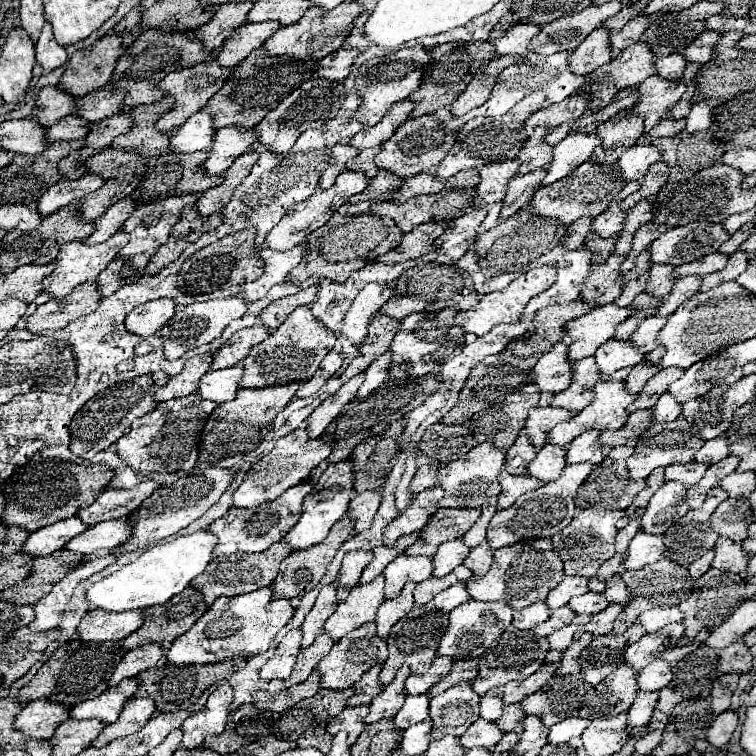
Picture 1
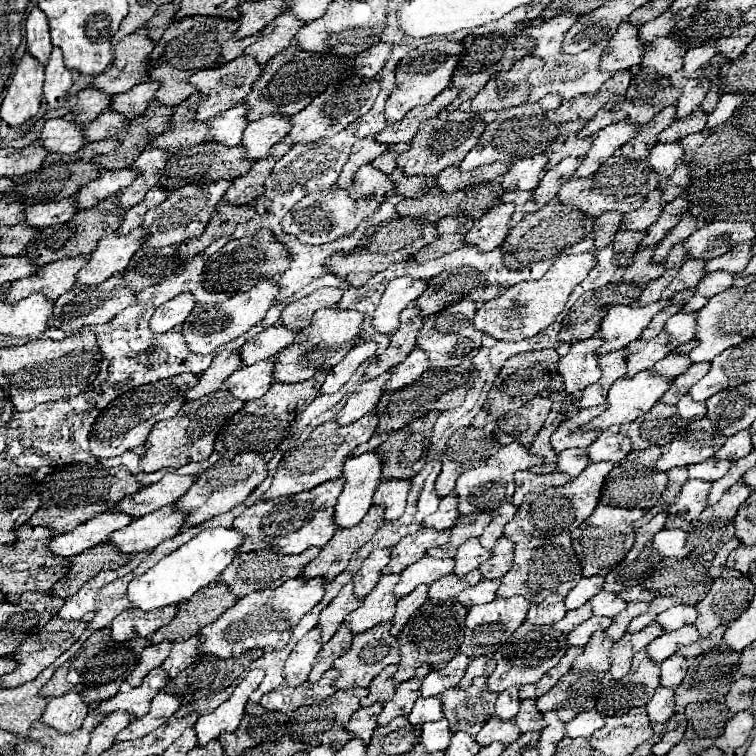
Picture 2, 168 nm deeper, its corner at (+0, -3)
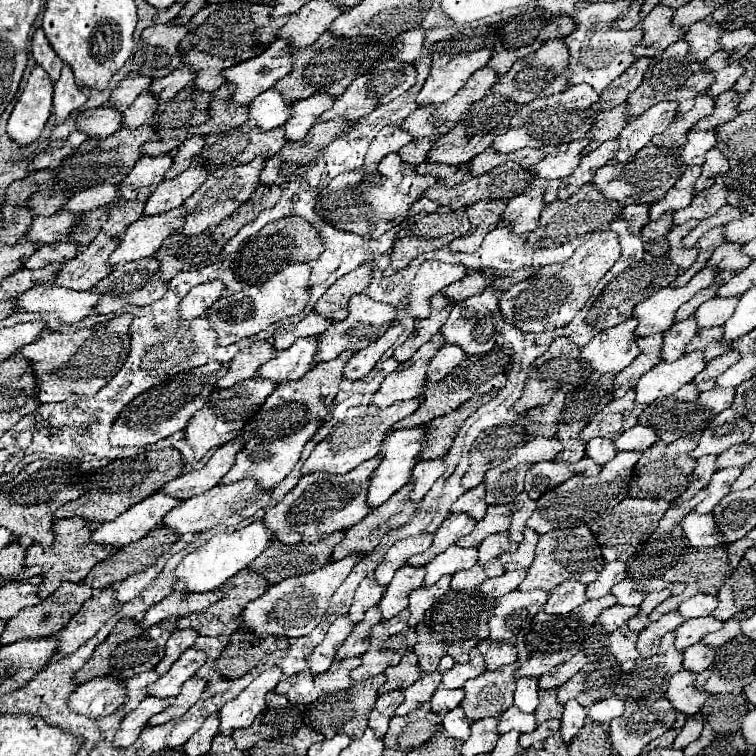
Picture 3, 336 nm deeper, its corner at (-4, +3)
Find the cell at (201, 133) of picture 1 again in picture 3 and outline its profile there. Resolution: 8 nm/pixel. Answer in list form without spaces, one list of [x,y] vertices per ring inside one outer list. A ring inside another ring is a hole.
[[[267,90],[249,104],[249,122],[261,130],[279,128],[291,118],[291,106],[293,100],[285,100],[277,90]]]

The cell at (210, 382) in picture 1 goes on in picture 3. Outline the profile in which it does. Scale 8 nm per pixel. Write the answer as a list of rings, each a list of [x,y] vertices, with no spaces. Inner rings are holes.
[[[301,338],[291,348],[277,354],[277,358],[265,362],[259,370],[259,378],[271,378],[277,384],[287,380],[297,380],[313,368],[317,354],[317,338]]]

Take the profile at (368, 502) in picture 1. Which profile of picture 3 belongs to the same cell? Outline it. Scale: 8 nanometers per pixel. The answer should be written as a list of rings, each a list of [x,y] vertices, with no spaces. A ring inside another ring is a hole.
[[[421,460],[411,474],[411,480],[415,482],[411,500],[419,502],[431,490],[431,486],[445,474],[445,470],[447,470],[445,460]]]

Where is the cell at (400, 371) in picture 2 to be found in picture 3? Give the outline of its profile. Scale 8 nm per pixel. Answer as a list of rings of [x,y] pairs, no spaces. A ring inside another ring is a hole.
[[[445,346],[439,350],[439,354],[429,362],[429,380],[443,380],[445,376],[449,376],[457,366],[459,362],[465,358],[467,354],[459,348],[459,346]]]

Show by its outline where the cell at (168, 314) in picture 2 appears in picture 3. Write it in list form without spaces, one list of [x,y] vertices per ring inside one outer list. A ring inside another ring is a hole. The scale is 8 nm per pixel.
[[[213,280],[207,284],[199,284],[189,290],[189,294],[179,304],[179,314],[185,320],[193,320],[201,316],[209,306],[213,306],[225,292],[225,284],[221,280]]]

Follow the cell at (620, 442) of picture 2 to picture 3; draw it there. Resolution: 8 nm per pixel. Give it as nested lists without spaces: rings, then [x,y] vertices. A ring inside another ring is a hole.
[[[633,426],[629,430],[625,430],[617,440],[615,440],[615,448],[617,450],[647,450],[649,446],[653,446],[659,440],[659,432],[655,432],[649,426]]]

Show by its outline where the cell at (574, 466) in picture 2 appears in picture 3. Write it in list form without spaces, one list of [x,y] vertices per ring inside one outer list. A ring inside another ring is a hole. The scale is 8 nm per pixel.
[[[593,438],[593,440],[589,440],[585,452],[597,464],[607,464],[609,460],[613,460],[617,456],[617,450],[615,450],[611,438]]]

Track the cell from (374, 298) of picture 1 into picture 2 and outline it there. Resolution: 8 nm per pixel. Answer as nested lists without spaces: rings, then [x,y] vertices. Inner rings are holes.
[[[395,278],[387,284],[379,306],[371,318],[371,326],[377,334],[391,334],[399,326],[399,312],[409,306],[423,290],[427,288],[425,280],[413,278]]]

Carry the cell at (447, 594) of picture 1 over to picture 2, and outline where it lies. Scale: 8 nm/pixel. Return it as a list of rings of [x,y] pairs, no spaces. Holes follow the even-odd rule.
[[[481,580],[475,586],[465,588],[463,592],[457,594],[457,602],[463,606],[475,606],[475,604],[487,604],[495,598],[495,592],[499,588],[499,580]]]

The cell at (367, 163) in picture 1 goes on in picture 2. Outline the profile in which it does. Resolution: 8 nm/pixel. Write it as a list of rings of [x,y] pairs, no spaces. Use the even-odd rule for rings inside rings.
[[[393,144],[393,146],[389,146],[389,152],[383,152],[377,160],[373,160],[371,164],[375,166],[375,168],[381,168],[381,172],[385,172],[385,174],[391,174],[393,170],[395,170],[395,156],[397,156],[397,152],[403,152],[405,148],[409,148],[409,144]]]

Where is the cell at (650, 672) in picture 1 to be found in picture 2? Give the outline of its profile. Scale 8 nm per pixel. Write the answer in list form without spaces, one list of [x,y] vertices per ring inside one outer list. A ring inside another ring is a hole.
[[[673,654],[661,662],[659,684],[665,688],[675,688],[685,678],[685,672],[687,672],[687,660],[679,654]]]

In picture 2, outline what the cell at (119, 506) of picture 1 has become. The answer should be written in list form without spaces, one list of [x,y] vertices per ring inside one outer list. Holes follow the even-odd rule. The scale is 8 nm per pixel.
[[[165,474],[157,484],[141,488],[133,496],[125,496],[125,500],[119,500],[117,506],[111,508],[111,512],[125,512],[133,518],[145,516],[153,510],[173,504],[179,496],[183,496],[189,490],[193,480],[195,480],[193,476]]]

